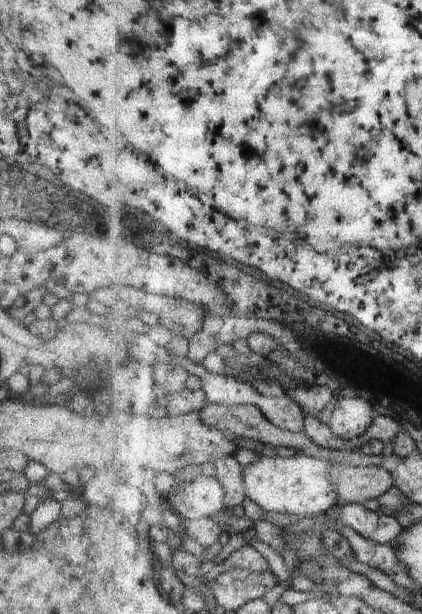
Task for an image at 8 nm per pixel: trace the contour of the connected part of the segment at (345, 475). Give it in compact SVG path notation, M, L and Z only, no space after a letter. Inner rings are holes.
M339 465L332 473L341 503L362 504L366 500L379 499L396 486L395 477L383 466Z

